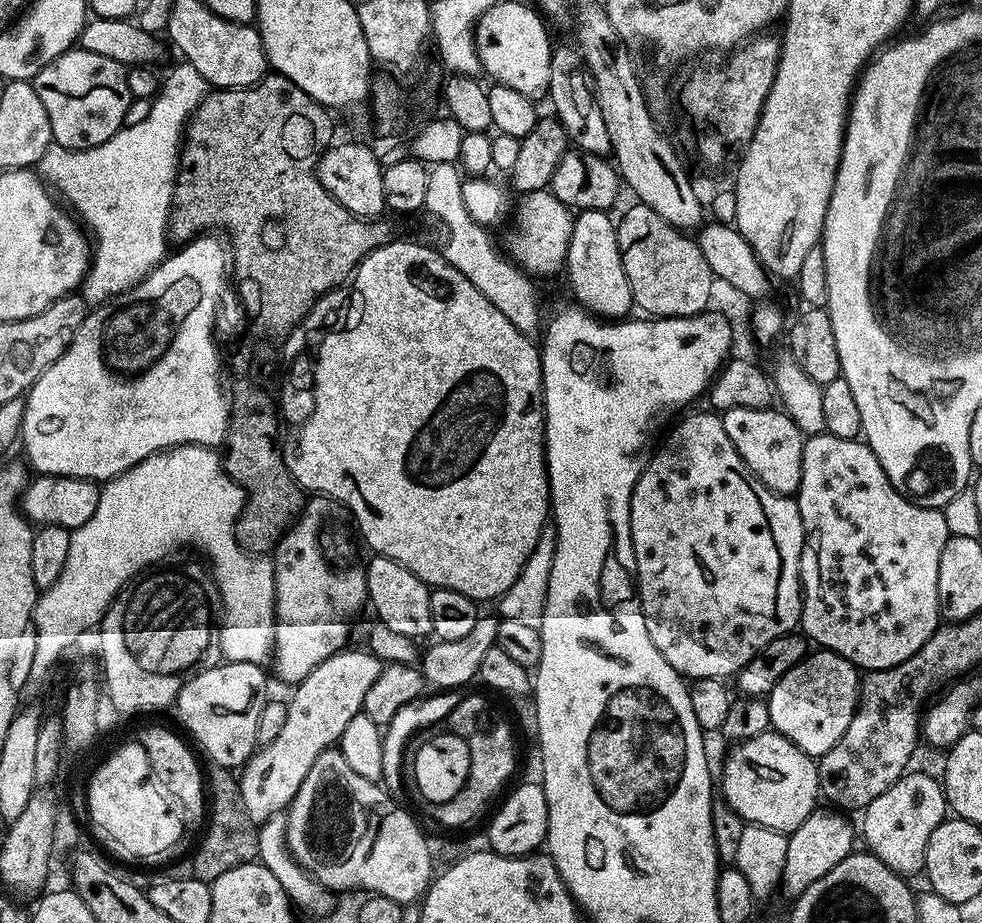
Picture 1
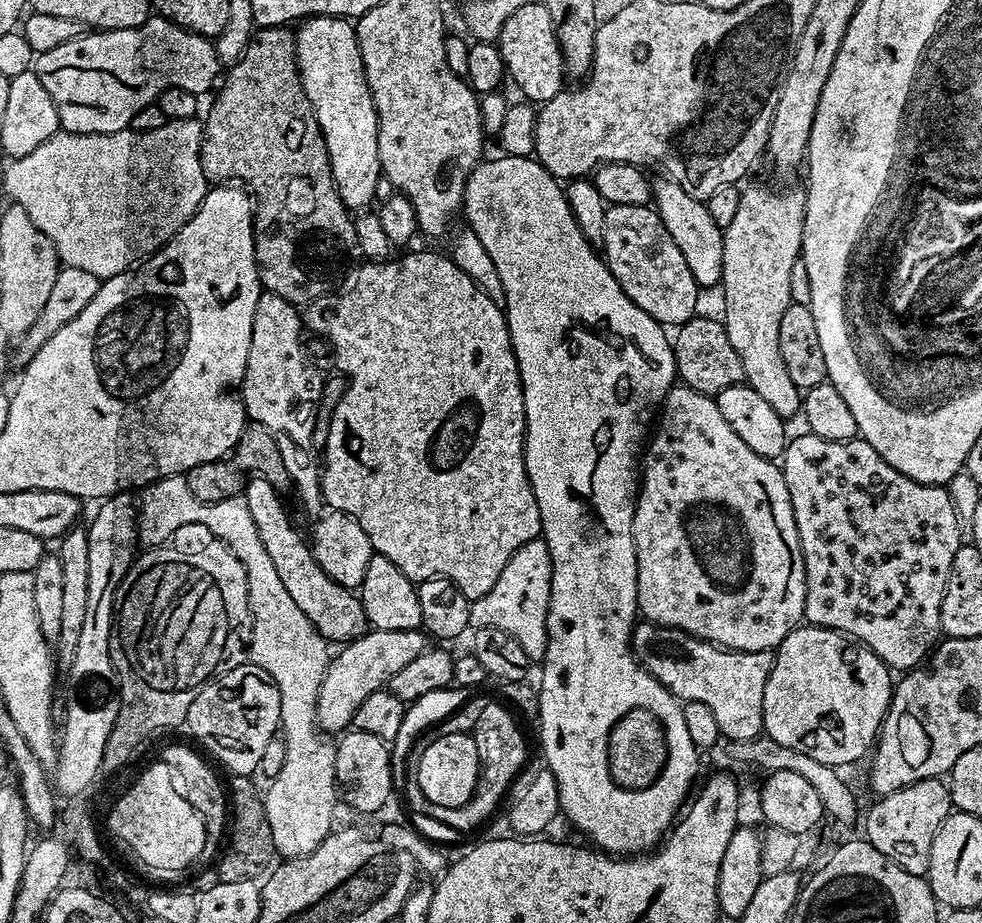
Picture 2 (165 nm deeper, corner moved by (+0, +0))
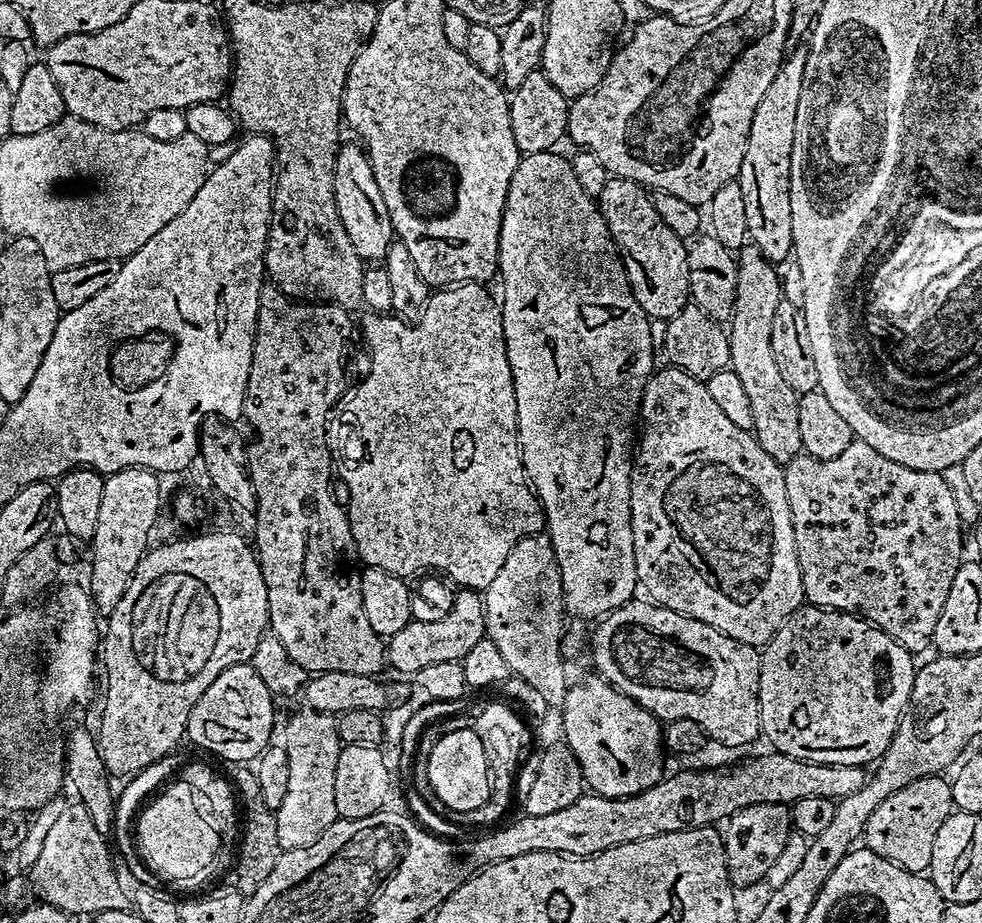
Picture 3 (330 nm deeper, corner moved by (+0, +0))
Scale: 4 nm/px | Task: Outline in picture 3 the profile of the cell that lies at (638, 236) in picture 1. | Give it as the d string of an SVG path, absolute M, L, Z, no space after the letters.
M612 176L602 186L598 197L598 207L602 218L606 222L608 232L612 235L612 241L616 247L616 253L620 255L620 261L624 263L626 278L630 282L630 290L642 306L644 313L653 321L666 322L674 318L685 308L689 302L688 295L688 250L685 241L662 218L658 218L658 210L654 210L654 204L649 189L644 185L634 182L633 180L624 180L620 176Z

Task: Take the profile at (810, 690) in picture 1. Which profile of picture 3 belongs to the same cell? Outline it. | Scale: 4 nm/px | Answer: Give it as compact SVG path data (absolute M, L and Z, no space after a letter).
M801 606L784 625L772 635L771 640L763 645L760 652L760 730L763 739L769 740L771 747L777 752L793 756L806 762L819 764L837 764L838 766L871 765L879 761L884 751L890 746L894 734L898 730L898 722L907 710L910 702L910 690L914 690L914 678L918 667L913 653L906 650L890 634L875 628L869 620L860 616L852 616L848 612L833 612L831 608L817 608L815 606Z

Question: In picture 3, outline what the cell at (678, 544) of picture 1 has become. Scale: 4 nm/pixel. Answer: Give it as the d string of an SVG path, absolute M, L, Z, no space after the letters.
M664 366L664 369L653 371L653 374L647 382L644 383L644 393L640 399L640 411L638 413L639 423L644 423L644 433L639 433L638 447L634 452L632 461L632 481L630 482L630 514L632 515L632 533L634 534L634 562L636 563L636 578L641 589L646 591L647 599L653 604L661 604L663 608L674 610L678 614L686 614L690 618L694 618L698 622L706 622L706 626L714 626L714 630L718 630L722 634L726 634L730 638L734 638L743 644L755 644L763 646L771 640L772 635L779 630L786 621L793 616L796 609L805 603L804 587L802 586L802 574L798 566L798 554L794 546L794 526L790 518L790 502L786 494L786 478L784 477L783 467L774 458L770 458L770 454L766 454L766 450L762 450L762 446L756 441L755 435L747 428L739 428L734 426L734 422L730 422L730 418L726 418L726 414L722 414L722 410L714 403L714 398L710 398L710 390L707 383L702 380L695 380L690 374L686 374L682 370L671 366Z

